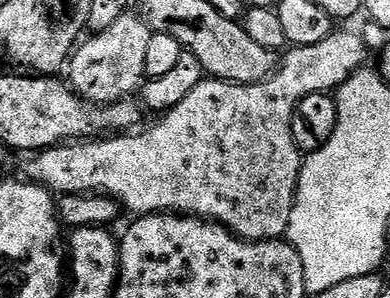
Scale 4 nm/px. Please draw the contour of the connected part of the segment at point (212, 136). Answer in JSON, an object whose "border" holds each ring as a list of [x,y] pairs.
{"border":[[[332,31],[331,35],[321,38],[321,42],[313,42],[313,46],[288,47],[282,53],[275,71],[267,79],[256,84],[230,84],[227,80],[203,79],[197,86],[193,86],[193,91],[185,99],[177,102],[177,106],[173,106],[169,111],[162,113],[156,119],[159,121],[152,128],[145,129],[146,127],[144,127],[142,130],[132,130],[126,134],[107,134],[102,138],[84,138],[78,142],[68,142],[34,153],[28,159],[31,161],[27,164],[26,179],[42,184],[44,188],[55,194],[84,193],[109,196],[126,211],[128,208],[129,211],[135,212],[131,214],[136,217],[156,214],[197,216],[201,220],[214,220],[215,223],[223,225],[234,236],[239,236],[243,240],[277,240],[286,237],[289,214],[293,210],[295,191],[299,185],[299,171],[303,169],[304,162],[304,157],[301,155],[299,147],[293,142],[293,134],[291,133],[291,116],[295,112],[295,107],[301,102],[301,98],[305,98],[309,94],[334,93],[354,72],[358,72],[364,67],[363,59],[367,55],[369,55],[368,49],[365,47],[362,35],[358,31]]]}

